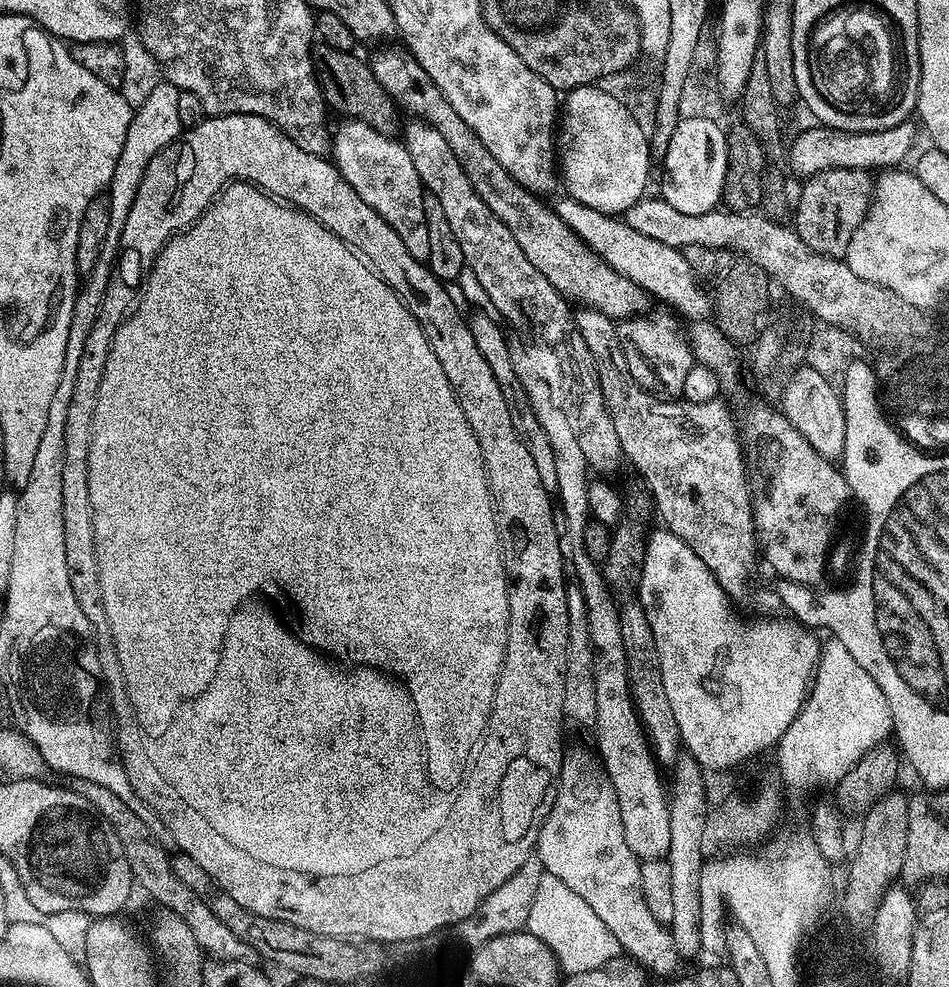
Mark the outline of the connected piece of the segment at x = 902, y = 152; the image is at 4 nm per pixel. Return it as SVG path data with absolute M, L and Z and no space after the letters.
M904 120L901 124L889 123L887 126L876 126L873 132L847 132L847 127L826 128L815 126L808 128L796 141L790 144L790 168L800 178L818 174L831 168L863 168L865 170L892 170L908 156L908 151L916 144L917 125Z

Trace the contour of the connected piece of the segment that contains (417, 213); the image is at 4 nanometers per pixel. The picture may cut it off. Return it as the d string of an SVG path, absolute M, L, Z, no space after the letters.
M347 118L339 122L341 124L337 126L336 133L334 130L330 136L332 163L342 174L342 178L346 178L346 182L350 182L354 190L358 190L358 198L362 198L362 202L366 202L370 210L374 210L379 216L386 218L386 222L390 222L394 234L402 238L402 243L406 246L406 254L412 255L415 260L427 261L430 254L430 233L426 227L426 210L424 209L426 189L418 178L418 170L414 170L414 162L410 162L410 154L399 139L393 138L387 132L379 132L366 126L366 122Z

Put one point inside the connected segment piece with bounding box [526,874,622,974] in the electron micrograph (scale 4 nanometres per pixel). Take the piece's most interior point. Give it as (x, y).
(578, 939)

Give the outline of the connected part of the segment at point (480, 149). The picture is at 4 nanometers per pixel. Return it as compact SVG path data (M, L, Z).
M384 50L370 56L374 78L378 78L389 96L396 100L400 98L415 117L427 121L438 130L438 134L442 134L442 138L446 138L466 178L470 178L474 190L478 190L478 198L482 198L482 202L486 202L486 206L490 206L493 214L500 219L502 226L510 230L510 235L514 237L514 242L518 242L522 254L526 254L530 266L534 266L534 270L538 270L538 274L542 274L542 278L546 278L546 282L550 282L550 286L554 286L561 296L571 301L581 300L581 305L611 316L617 322L633 315L637 311L636 299L642 296L640 287L630 282L630 278L619 276L606 266L600 256L593 255L560 216L540 201L543 199L519 184L502 166L502 162L498 162L498 158L494 158L494 154L482 146L482 138L478 138L478 134L474 134L474 130L470 130L470 126L458 118L458 110L450 106L430 74L426 74L426 70L422 70L420 63L409 53L399 51Z

